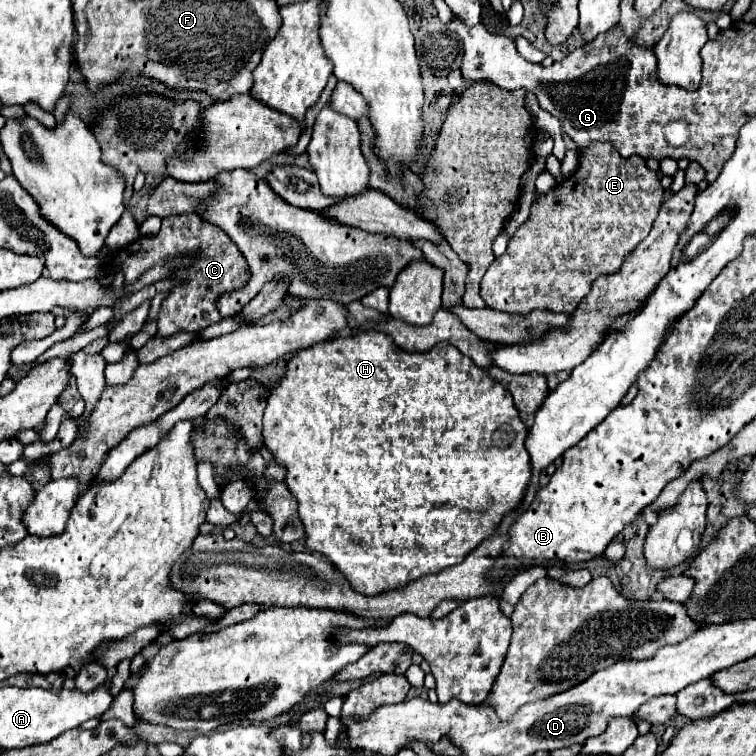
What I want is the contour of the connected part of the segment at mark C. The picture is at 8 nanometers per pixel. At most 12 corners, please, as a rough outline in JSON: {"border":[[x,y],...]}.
{"border":[[198,213],[162,219],[102,263],[134,285],[156,263],[178,265],[158,335],[222,321],[218,299],[250,281],[232,239]]}

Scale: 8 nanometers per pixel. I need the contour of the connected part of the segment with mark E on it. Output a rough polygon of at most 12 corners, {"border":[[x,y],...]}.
{"border":[[606,141],[536,193],[480,285],[512,315],[572,313],[664,201]]}

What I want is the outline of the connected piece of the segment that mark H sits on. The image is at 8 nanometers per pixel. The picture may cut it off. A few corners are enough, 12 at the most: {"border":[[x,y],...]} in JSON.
{"border":[[382,331],[288,359],[264,447],[362,595],[528,487],[512,395]]}

